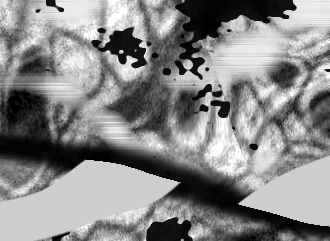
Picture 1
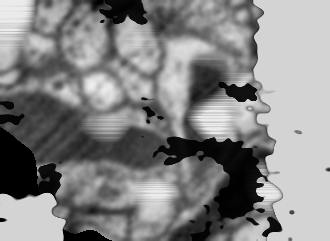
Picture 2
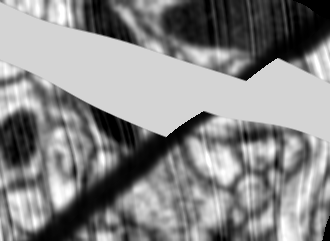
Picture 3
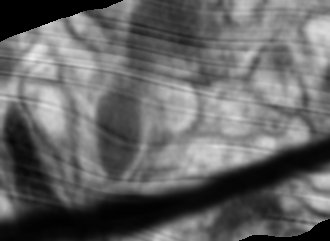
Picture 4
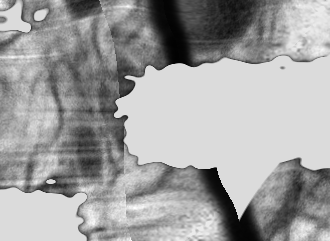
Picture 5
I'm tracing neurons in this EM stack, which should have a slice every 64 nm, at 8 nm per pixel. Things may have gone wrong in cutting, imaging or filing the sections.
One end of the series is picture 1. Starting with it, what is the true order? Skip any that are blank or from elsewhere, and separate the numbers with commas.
1, 4, 2, 5, 3

